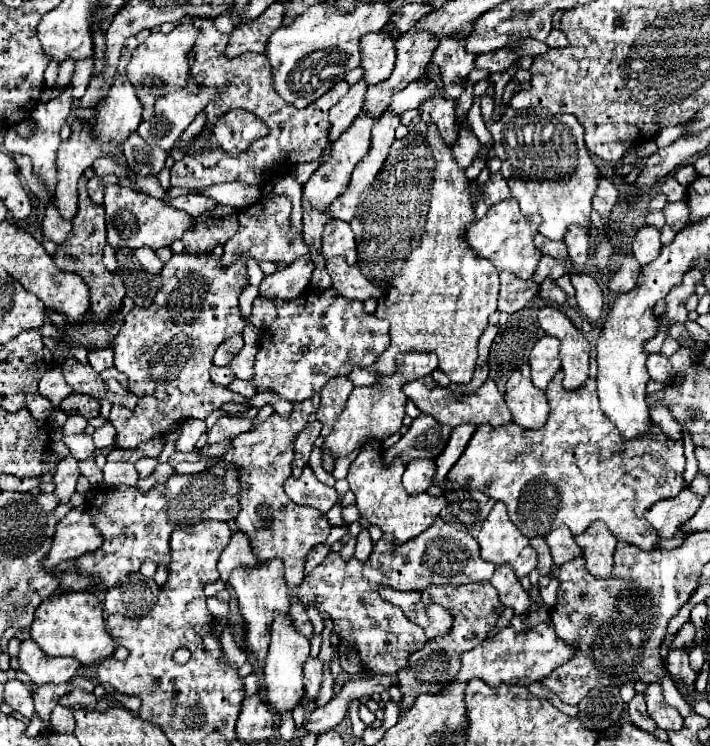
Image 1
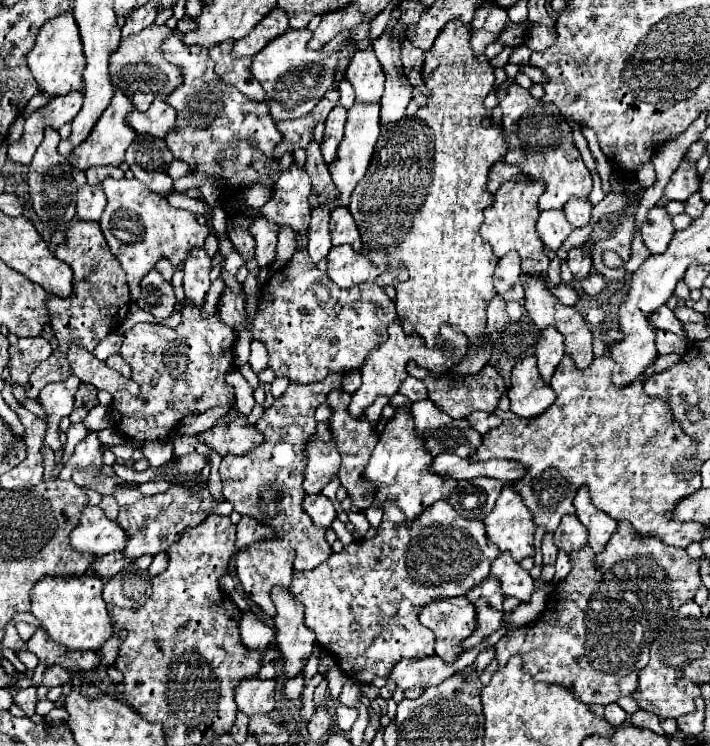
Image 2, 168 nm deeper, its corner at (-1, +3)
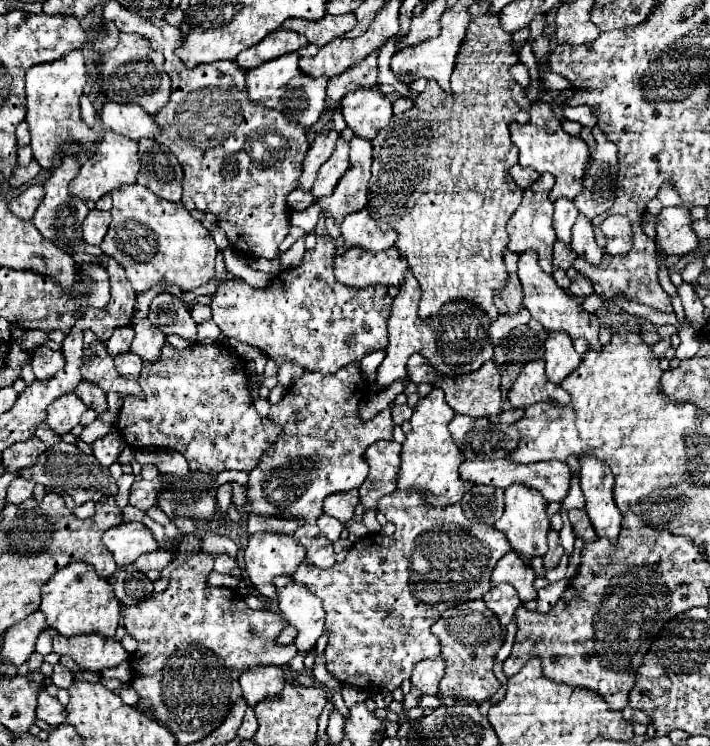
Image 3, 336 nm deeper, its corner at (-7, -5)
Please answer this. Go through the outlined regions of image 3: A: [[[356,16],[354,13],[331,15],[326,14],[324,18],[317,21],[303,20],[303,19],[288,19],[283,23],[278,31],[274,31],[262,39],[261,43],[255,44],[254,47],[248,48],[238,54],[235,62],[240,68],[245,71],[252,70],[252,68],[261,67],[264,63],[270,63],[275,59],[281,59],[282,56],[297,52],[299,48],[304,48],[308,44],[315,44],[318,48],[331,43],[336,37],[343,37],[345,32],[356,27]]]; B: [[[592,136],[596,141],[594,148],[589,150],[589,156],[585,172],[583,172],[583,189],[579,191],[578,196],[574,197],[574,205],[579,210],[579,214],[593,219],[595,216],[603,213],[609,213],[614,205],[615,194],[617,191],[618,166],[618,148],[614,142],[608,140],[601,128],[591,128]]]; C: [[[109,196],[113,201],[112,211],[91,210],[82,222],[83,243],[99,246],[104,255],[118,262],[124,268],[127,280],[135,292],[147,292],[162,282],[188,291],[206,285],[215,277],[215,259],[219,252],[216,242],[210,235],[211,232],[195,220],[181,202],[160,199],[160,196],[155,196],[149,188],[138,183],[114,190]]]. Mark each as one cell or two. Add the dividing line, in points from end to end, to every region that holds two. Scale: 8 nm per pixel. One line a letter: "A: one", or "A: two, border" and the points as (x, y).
A: two, border (283, 27), (303, 35), (309, 43)
B: one
C: two, border (111, 211), (108, 229), (99, 246)

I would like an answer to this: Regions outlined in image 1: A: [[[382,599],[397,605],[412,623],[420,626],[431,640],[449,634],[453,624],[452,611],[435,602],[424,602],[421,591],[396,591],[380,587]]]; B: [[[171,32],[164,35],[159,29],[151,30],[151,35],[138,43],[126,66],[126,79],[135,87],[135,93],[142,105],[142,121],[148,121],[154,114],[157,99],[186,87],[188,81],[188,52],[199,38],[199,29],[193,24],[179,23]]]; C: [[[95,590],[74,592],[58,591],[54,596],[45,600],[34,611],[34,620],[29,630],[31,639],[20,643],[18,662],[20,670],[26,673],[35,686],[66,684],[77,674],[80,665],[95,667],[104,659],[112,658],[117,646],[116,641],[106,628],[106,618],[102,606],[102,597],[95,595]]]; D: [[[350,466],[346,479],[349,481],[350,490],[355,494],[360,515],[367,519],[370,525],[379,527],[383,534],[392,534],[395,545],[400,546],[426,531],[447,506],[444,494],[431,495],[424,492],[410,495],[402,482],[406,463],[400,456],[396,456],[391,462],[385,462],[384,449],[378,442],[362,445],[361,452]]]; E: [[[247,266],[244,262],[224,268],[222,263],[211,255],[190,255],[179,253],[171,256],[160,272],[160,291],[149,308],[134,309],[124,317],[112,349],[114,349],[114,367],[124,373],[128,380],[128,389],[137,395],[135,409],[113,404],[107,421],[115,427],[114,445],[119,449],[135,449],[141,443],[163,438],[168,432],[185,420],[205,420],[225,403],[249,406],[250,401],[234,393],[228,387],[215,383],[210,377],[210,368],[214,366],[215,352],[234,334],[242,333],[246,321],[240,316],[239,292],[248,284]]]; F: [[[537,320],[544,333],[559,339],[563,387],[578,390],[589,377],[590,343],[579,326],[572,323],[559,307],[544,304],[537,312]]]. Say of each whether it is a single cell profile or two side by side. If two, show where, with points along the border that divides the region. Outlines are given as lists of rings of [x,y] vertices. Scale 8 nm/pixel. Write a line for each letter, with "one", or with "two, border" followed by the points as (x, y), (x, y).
A: one
B: one
C: two, border (32, 638), (45, 653), (52, 657), (72, 657), (80, 664)
D: one
E: one
F: one

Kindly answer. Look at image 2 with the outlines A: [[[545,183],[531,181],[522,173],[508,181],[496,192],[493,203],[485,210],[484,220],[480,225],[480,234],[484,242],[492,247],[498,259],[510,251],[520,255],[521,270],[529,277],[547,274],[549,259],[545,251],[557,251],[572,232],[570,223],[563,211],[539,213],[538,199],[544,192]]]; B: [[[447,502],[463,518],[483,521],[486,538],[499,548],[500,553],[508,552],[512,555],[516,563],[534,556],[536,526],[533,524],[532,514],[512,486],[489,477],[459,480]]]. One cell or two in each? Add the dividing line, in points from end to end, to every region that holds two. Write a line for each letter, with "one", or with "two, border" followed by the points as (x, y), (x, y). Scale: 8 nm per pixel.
A: two, border (539, 213), (534, 227), (536, 234), (546, 249)
B: two, border (506, 484), (500, 490), (493, 507), (483, 518), (483, 521)

